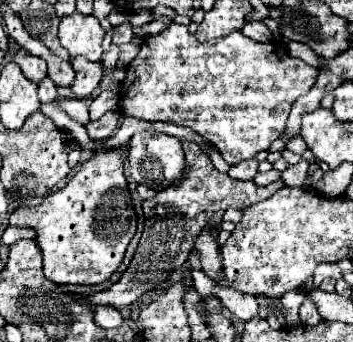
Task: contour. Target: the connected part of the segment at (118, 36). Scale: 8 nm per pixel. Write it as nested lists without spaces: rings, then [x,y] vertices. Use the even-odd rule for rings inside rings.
[[[126,21],[121,26],[123,29],[116,29],[112,36],[112,43],[122,45],[130,42],[134,38],[134,33],[131,24]]]

